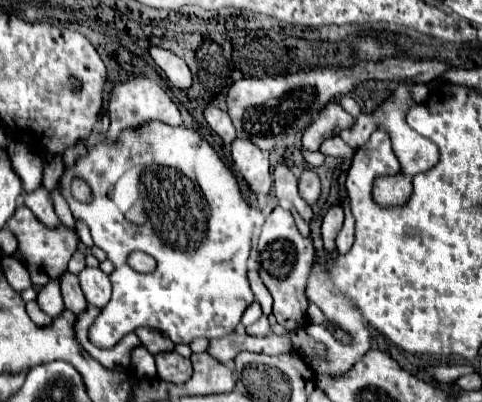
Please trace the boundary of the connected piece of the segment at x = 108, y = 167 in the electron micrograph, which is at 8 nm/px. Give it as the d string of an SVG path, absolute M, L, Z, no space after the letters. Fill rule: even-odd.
M149 121L139 129L127 129L115 143L105 139L103 143L89 147L87 155L79 157L73 167L65 167L59 185L75 221L83 221L89 227L95 245L101 247L107 253L107 259L115 265L115 271L111 273L111 301L101 309L101 315L89 329L89 341L93 345L109 349L139 327L157 329L175 345L191 343L197 337L217 339L235 331L243 311L255 301L247 281L247 257L253 237L251 205L233 171L197 131L171 127L161 121ZM127 173L131 173L131 221L109 195L113 185ZM73 177L83 177L91 185L93 201L89 205L71 197L69 189ZM131 251L149 253L157 261L155 273L143 275L133 271L125 263Z

